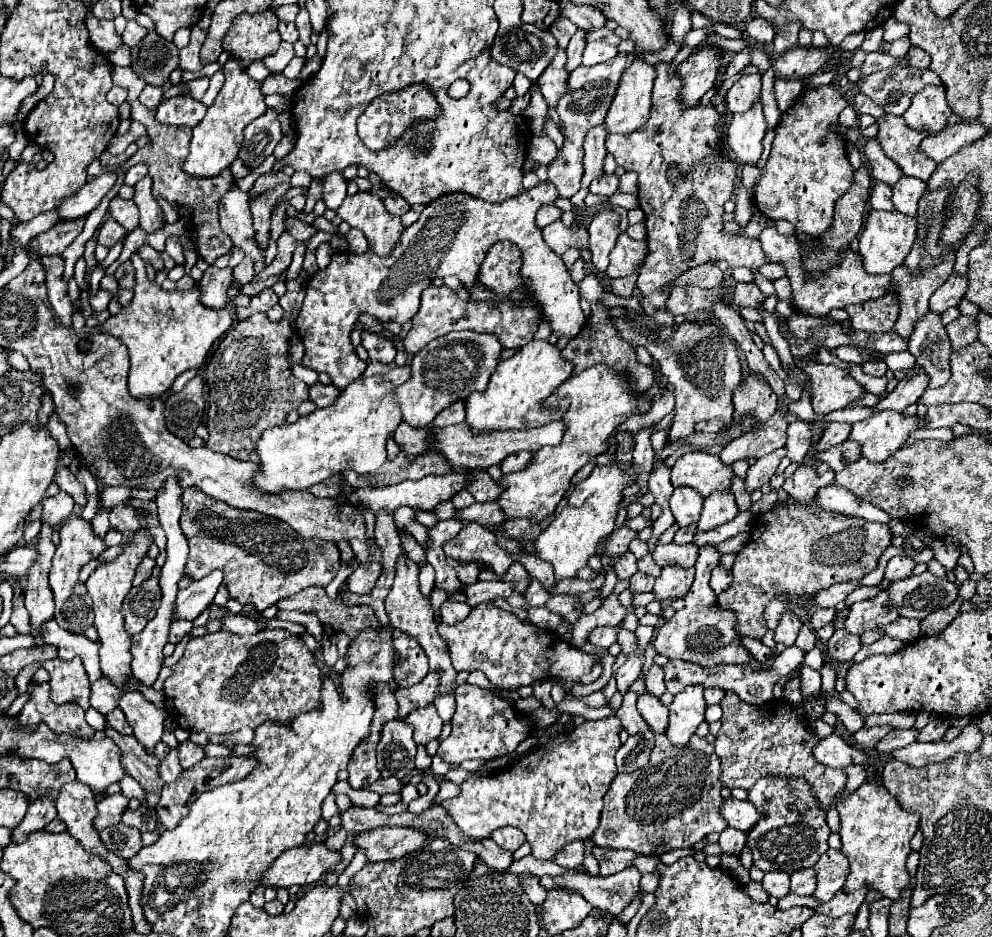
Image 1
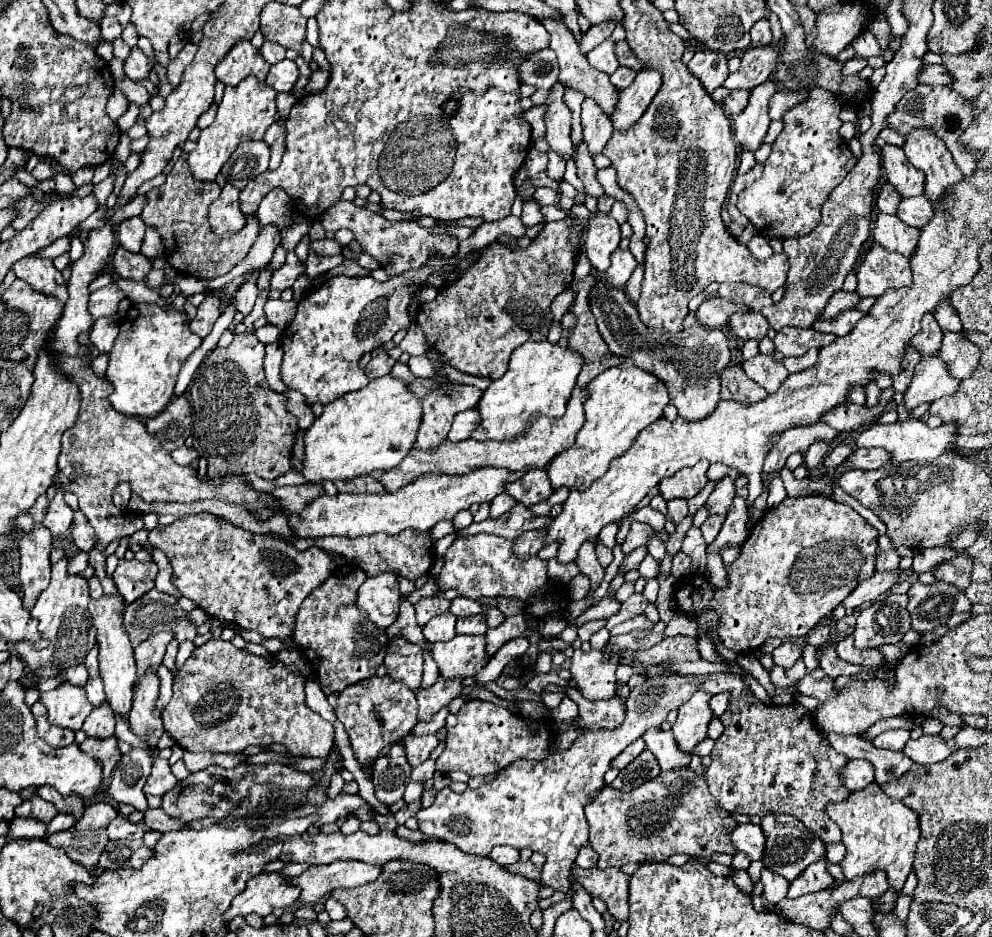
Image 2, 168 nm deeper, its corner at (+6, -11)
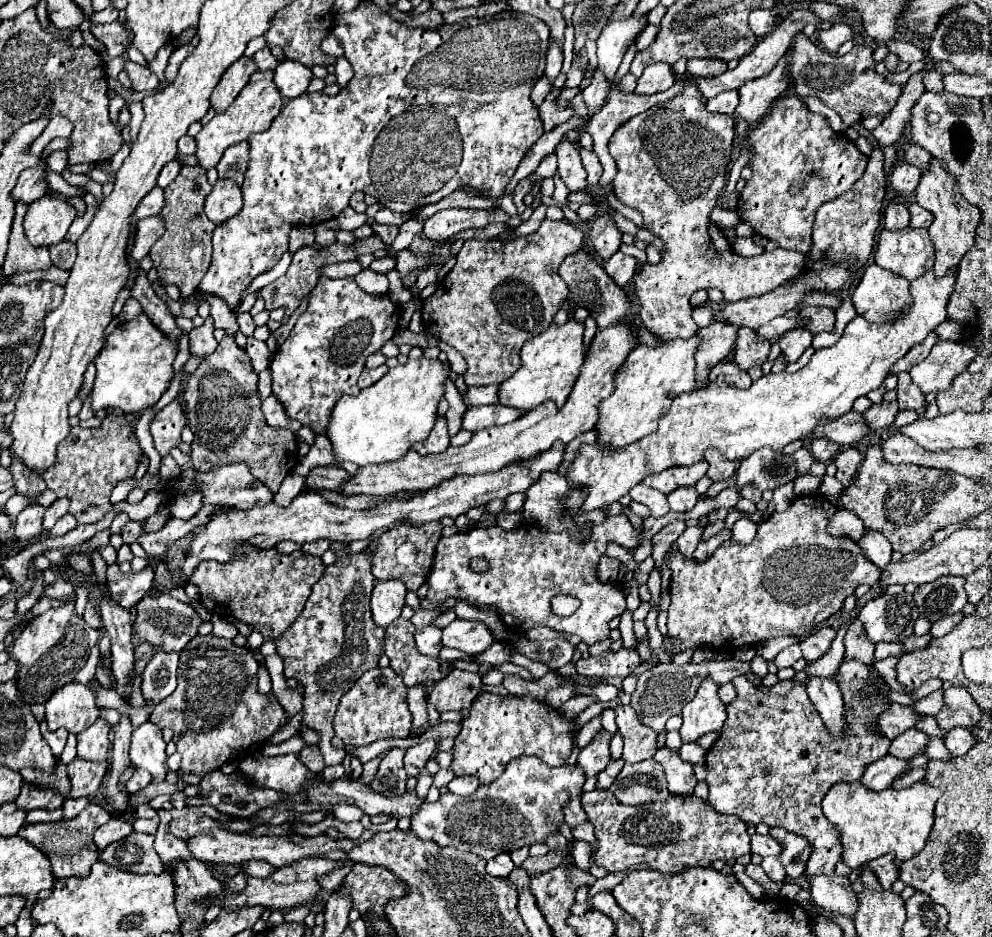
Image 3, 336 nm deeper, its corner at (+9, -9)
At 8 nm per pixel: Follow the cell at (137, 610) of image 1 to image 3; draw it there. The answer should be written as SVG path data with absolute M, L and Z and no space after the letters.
M150 592L136 604L136 622L132 626L132 644L138 646L140 642L150 642L154 646L164 646L166 652L170 650L180 652L196 636L196 630L200 624L202 624L202 618L190 604L170 598L168 594L160 594L160 598L152 598L152 592Z

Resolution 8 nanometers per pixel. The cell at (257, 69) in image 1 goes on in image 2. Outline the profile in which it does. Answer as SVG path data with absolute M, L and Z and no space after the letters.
M277 93L276 96L276 107L277 107L277 116L278 119L285 120L287 119L291 108L297 102L297 99L292 93Z

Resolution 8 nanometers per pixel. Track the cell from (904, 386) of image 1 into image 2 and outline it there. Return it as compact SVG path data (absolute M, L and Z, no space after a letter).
M925 356L915 366L911 388L905 392L905 406L911 410L923 402L931 404L937 398L951 396L957 392L959 384L961 382L949 374L941 356Z

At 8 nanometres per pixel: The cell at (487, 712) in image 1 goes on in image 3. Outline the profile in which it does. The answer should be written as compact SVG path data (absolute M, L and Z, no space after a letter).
M490 692L478 694L476 702L470 706L468 718L462 720L462 732L454 738L452 764L456 776L476 776L480 784L494 782L506 768L506 764L516 756L538 756L550 766L562 766L570 756L572 748L572 722L562 720L562 716L552 710L546 702L532 696L522 698L502 698Z

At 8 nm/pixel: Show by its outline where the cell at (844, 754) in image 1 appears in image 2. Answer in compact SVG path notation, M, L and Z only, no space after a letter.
M851 760L841 774L849 790L863 790L875 780L875 768L867 760Z

